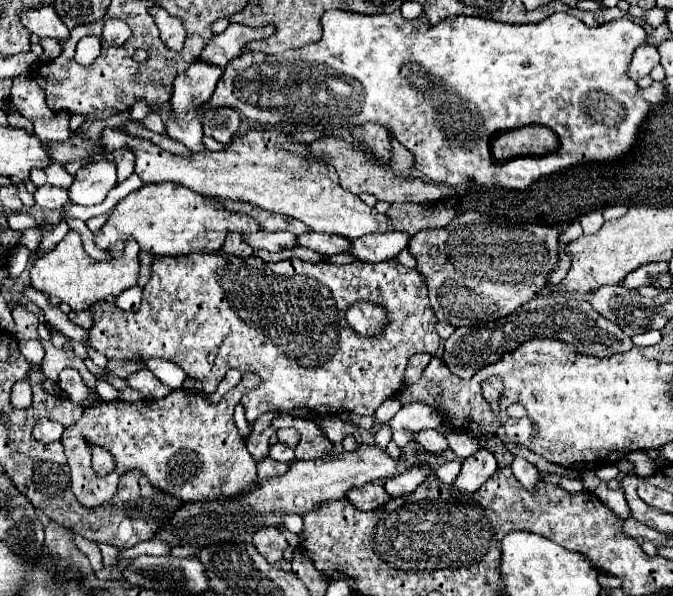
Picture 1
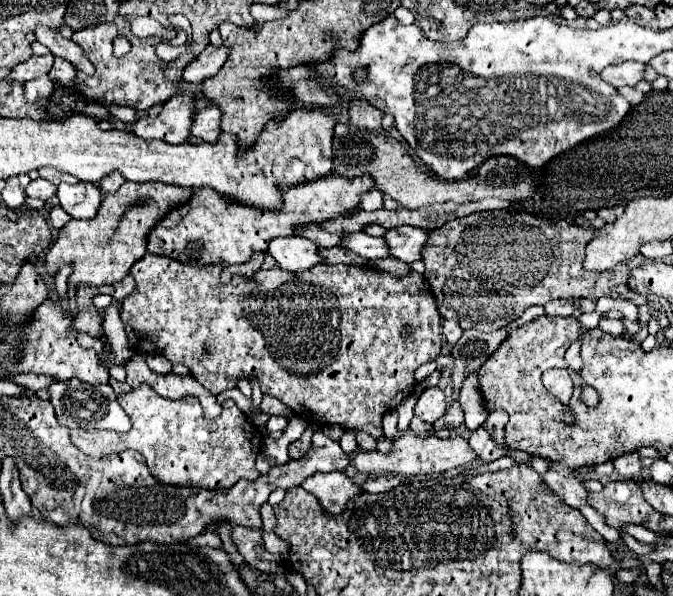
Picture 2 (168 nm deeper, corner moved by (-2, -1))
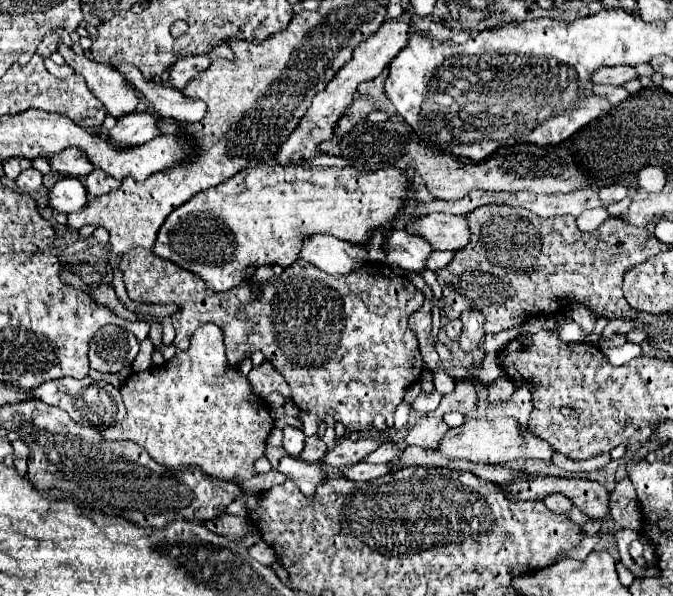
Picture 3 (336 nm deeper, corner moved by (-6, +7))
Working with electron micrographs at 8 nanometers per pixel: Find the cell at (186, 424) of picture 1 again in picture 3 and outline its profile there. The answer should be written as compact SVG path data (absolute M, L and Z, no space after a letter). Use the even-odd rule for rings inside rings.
M203 324L191 336L191 348L175 354L175 362L165 362L161 366L131 374L120 388L127 406L127 418L103 430L101 436L105 440L133 440L143 446L153 460L169 468L195 466L209 476L231 482L245 482L253 478L257 474L253 464L265 452L265 440L273 428L273 418L269 414L269 406L253 394L247 378L237 368L229 370L225 366L223 360L227 358L221 334L223 332L217 324Z

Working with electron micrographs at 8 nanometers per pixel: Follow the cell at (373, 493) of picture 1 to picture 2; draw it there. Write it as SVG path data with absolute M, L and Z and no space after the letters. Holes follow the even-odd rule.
M315 472L301 482L301 488L311 492L327 514L341 514L347 500L361 494L361 488L343 472Z

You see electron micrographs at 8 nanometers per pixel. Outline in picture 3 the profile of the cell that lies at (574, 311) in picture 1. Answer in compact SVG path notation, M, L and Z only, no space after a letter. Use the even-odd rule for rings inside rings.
M469 310L469 312L463 312L461 314L461 322L463 322L463 332L459 336L459 346L465 354L473 352L479 348L483 336L485 336L485 330L483 330L483 314L481 312L475 312L475 310Z

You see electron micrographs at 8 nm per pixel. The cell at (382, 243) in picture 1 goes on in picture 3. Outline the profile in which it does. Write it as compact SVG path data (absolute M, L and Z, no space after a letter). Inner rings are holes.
M427 214L415 220L411 228L405 228L409 234L421 236L435 250L459 250L469 240L469 228L465 216L447 216L447 214Z

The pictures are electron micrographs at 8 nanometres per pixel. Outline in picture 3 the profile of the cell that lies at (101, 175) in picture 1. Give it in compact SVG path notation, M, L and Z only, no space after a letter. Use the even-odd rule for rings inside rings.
M61 178L55 182L53 190L49 192L49 206L55 212L71 214L79 212L83 206L87 206L87 188L77 178Z

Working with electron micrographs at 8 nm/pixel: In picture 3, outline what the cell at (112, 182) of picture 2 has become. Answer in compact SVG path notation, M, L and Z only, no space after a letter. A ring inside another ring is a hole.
M93 170L93 172L85 178L85 184L87 184L89 196L101 196L101 194L107 194L107 192L115 190L121 182L115 180L115 178L109 178L103 170Z

